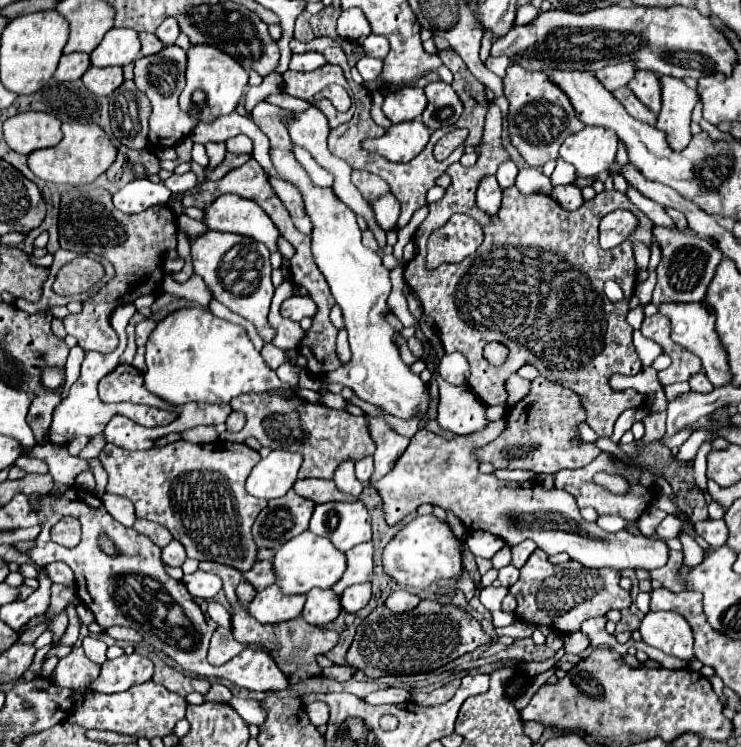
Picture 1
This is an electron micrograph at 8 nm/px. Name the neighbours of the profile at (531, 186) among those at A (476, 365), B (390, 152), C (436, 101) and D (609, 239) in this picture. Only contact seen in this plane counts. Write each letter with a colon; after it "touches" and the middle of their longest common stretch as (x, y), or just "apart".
A: touches (530, 193)
B: apart
C: apart
D: apart

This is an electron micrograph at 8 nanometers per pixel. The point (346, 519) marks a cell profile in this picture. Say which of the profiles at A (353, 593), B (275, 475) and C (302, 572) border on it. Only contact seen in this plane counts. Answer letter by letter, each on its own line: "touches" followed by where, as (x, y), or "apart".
A: apart
B: apart
C: touches (327, 539)

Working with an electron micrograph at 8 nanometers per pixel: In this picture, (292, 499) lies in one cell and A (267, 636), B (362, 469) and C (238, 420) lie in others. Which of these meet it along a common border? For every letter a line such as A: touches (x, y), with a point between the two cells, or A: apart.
A: apart
B: apart
C: apart

